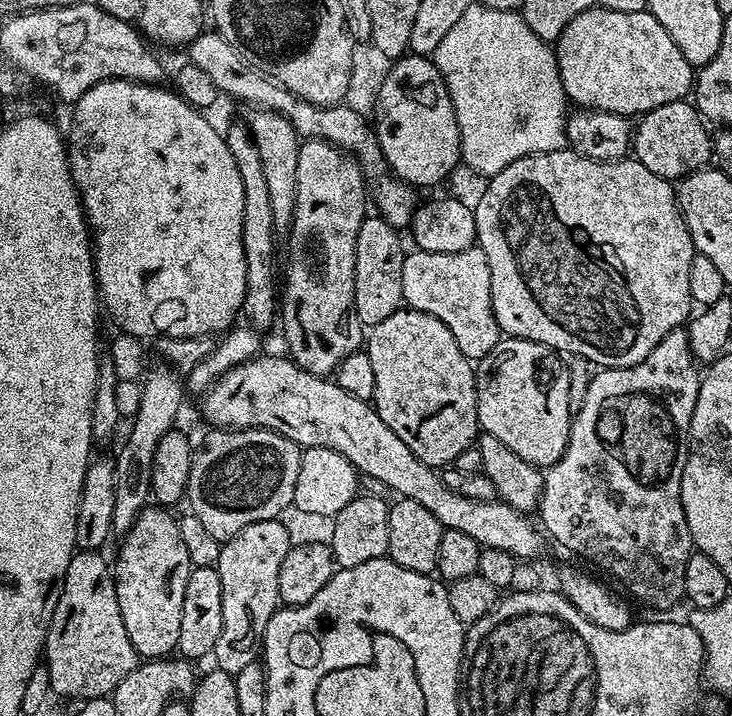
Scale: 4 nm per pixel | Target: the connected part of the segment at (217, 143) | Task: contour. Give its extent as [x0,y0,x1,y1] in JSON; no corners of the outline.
[66,80,246,338]

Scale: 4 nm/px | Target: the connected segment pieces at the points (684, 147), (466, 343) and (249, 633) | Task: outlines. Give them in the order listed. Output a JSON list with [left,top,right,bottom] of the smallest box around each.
[[634,99,713,181],[402,246,502,362],[212,519,290,678]]

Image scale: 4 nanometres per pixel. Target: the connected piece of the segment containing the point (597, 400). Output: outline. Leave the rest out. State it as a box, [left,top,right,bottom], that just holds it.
[539,327,702,608]

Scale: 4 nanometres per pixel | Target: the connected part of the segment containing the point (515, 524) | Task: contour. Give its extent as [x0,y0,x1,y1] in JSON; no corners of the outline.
[202,354,541,562]

